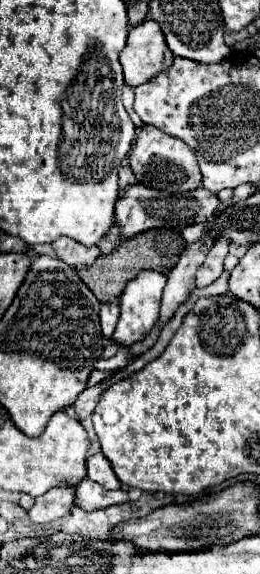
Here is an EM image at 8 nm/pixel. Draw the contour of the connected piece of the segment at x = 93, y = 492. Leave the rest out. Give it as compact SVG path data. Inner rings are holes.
M85 478L81 484L77 484L77 494L75 494L75 504L85 508L85 510L97 510L97 508L107 508L113 504L125 504L129 502L127 490L107 490L101 488L97 482Z

